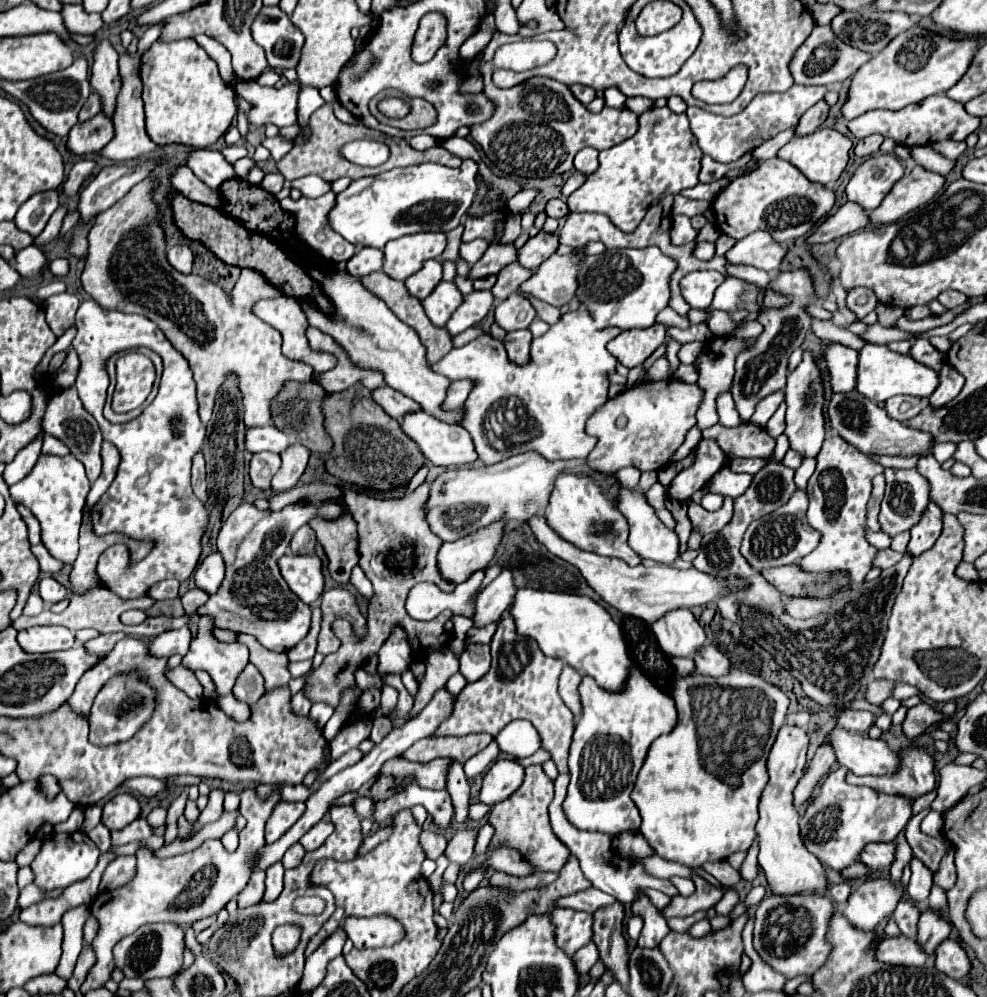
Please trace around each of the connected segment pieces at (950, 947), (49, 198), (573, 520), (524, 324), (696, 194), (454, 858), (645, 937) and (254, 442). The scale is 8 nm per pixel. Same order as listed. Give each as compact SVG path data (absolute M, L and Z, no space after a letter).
M953 939L941 941L941 945L935 949L935 959L937 969L953 979L965 979L969 973L969 959L963 947Z
M59 189L35 193L17 211L15 225L25 233L29 231L31 237L37 237L45 229L45 225L47 225L49 217L53 215L53 211L59 207L59 195L61 195Z
M561 475L555 483L553 495L549 499L549 505L545 509L547 523L569 543L573 543L579 549L593 551L597 555L609 555L623 559L627 565L641 565L641 557L627 545L627 521L625 517L613 507L611 497L615 495L615 489L609 489L607 495L601 493L601 489L589 479L589 477L577 477L577 475Z
M519 293L509 295L505 301L501 301L495 307L495 321L505 329L505 331L515 331L515 329L527 329L531 321L535 319L535 309L531 307L529 301L523 301Z
M719 179L715 183L699 183L693 189L685 189L685 197L689 199L705 199L705 201L713 201L713 197L717 197L717 193L725 187L725 183L729 183L729 179Z
M465 827L465 829L457 831L455 837L447 843L445 857L447 857L451 863L465 865L465 863L471 859L471 855L473 855L475 839L477 839L477 829L475 829L475 827Z
M641 895L641 899L637 899L631 905L633 913L639 913L645 921L641 937L639 937L639 947L657 947L661 943L661 939L671 931L665 917L651 905L651 901L647 897Z
M275 425L265 427L245 427L245 449L249 453L261 453L261 451L273 451L281 453L291 443L291 437L279 431Z

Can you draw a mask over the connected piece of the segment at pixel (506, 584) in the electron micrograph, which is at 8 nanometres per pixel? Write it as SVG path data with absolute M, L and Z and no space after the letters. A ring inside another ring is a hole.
M505 569L477 597L475 613L473 613L473 627L485 627L489 623L499 621L501 613L509 607L509 601L513 601L513 593L515 593L513 575Z

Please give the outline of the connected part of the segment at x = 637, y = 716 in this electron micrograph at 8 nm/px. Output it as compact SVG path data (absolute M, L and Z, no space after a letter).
M633 667L629 669L623 691L601 689L589 675L581 677L577 691L581 715L575 717L573 741L569 747L571 783L563 801L563 811L575 827L585 831L607 835L637 831L641 817L631 799L631 791L653 739L669 733L677 723L675 703Z

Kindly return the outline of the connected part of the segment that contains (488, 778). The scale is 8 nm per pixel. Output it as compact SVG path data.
M497 759L483 777L481 801L487 805L495 805L505 801L509 795L521 787L523 767L511 759Z

